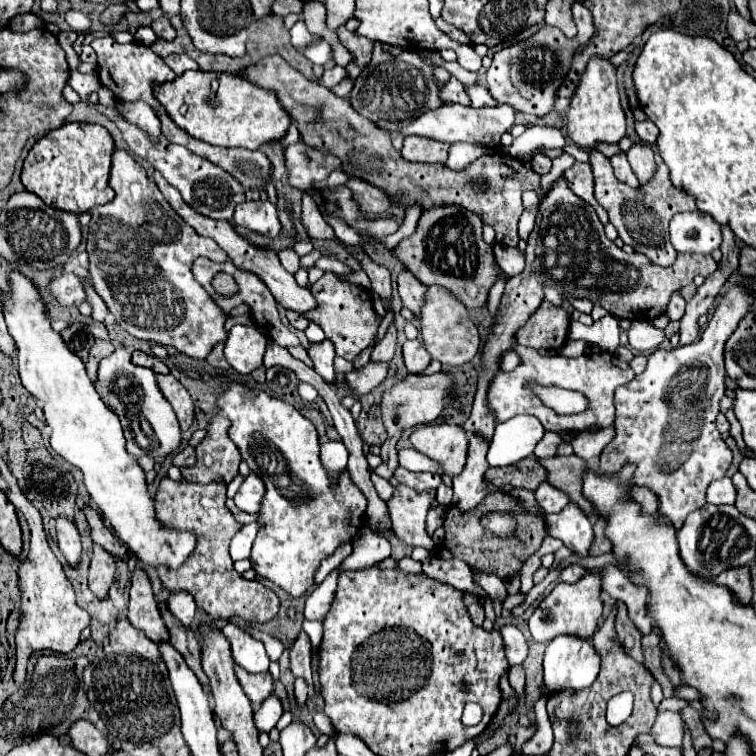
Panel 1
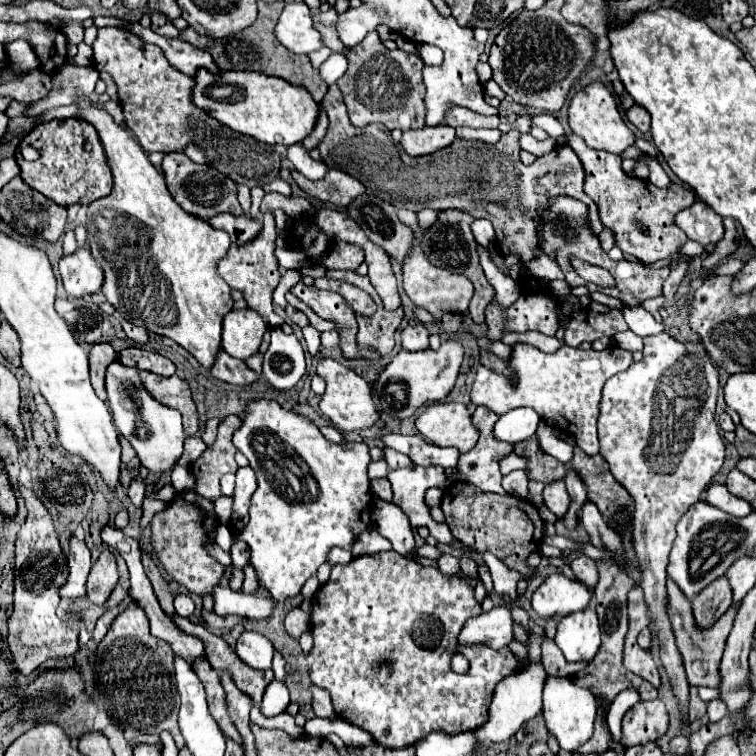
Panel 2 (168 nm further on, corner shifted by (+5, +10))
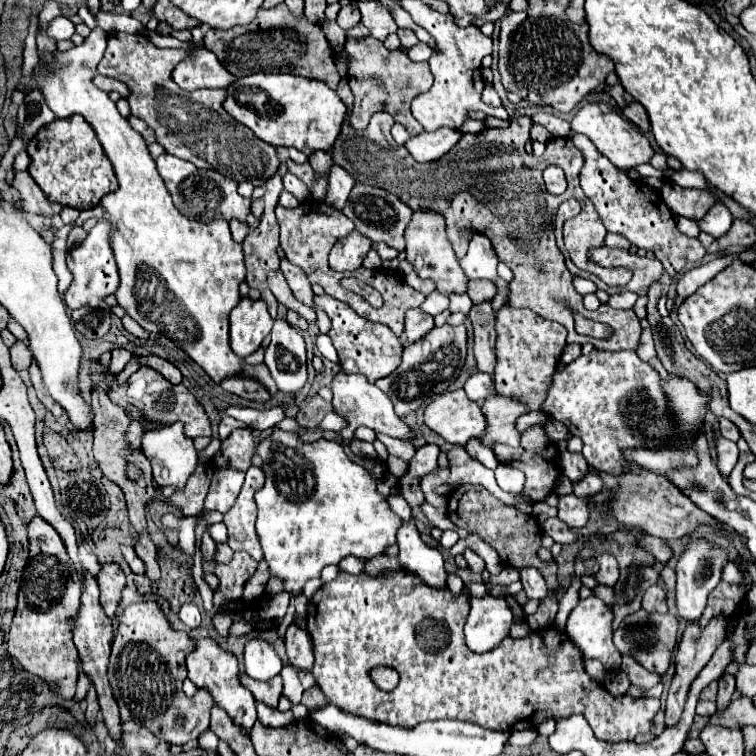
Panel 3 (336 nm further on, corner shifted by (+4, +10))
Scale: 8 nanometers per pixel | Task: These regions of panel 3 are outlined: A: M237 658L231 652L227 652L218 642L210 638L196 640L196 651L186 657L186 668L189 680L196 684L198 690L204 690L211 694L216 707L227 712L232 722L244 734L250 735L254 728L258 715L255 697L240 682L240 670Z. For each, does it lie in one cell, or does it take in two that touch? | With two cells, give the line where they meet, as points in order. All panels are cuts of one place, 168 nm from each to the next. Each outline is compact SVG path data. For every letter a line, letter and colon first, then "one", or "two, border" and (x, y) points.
A: one

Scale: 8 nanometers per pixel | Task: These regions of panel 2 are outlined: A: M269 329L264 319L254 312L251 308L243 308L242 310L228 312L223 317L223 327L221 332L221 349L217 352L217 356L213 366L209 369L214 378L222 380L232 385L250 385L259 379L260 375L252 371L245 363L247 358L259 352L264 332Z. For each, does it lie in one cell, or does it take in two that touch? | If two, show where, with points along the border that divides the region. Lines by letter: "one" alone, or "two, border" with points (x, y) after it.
A: two, border (221, 349), (233, 357), (244, 361)

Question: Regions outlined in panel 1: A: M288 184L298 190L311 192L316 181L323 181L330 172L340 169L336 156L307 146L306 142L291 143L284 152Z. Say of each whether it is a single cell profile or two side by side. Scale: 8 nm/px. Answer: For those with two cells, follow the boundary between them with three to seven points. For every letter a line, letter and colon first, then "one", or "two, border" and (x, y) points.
A: one

